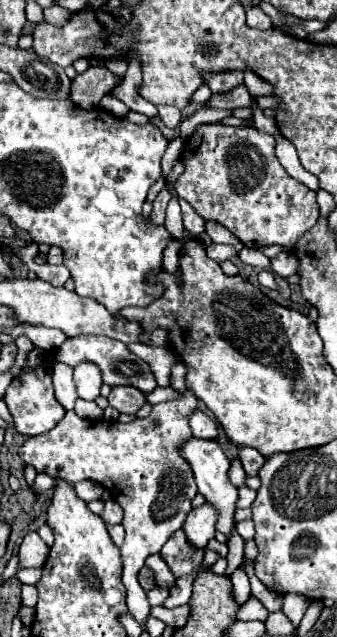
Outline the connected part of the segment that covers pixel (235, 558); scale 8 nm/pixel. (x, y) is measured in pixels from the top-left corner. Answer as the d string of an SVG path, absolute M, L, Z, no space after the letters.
M236 528L232 531L232 537L227 541L228 545L228 565L224 573L226 577L231 576L236 568L240 566L244 557L244 540L238 535Z

